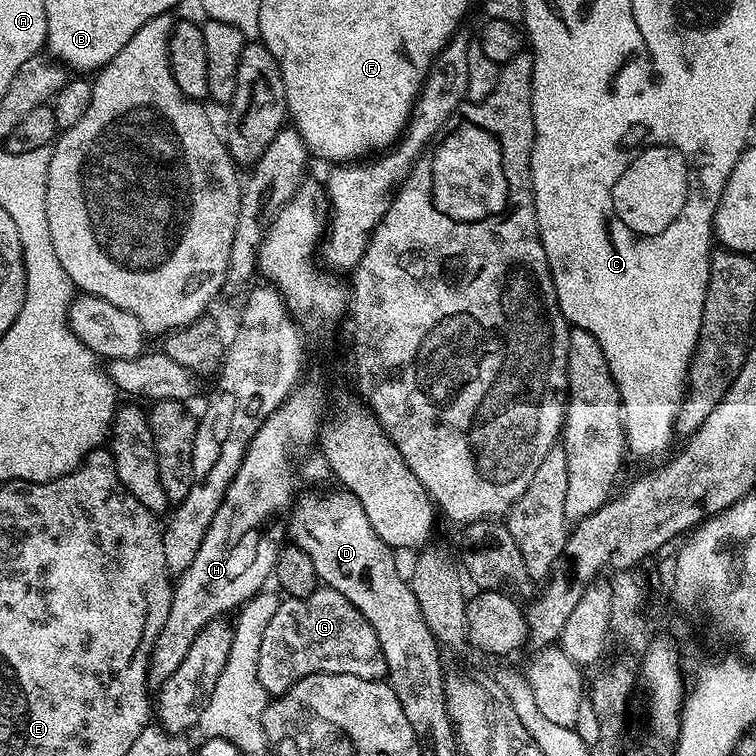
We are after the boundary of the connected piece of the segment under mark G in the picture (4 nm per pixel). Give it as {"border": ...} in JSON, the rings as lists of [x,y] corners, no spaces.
{"border":[[[327,586],[317,587],[316,592],[304,600],[281,599],[274,610],[274,618],[270,618],[266,625],[262,646],[258,649],[258,682],[262,682],[265,693],[272,698],[281,696],[310,674],[350,674],[354,678],[376,682],[387,670],[374,626],[370,626],[368,619],[349,600],[342,598],[342,594]]]}

